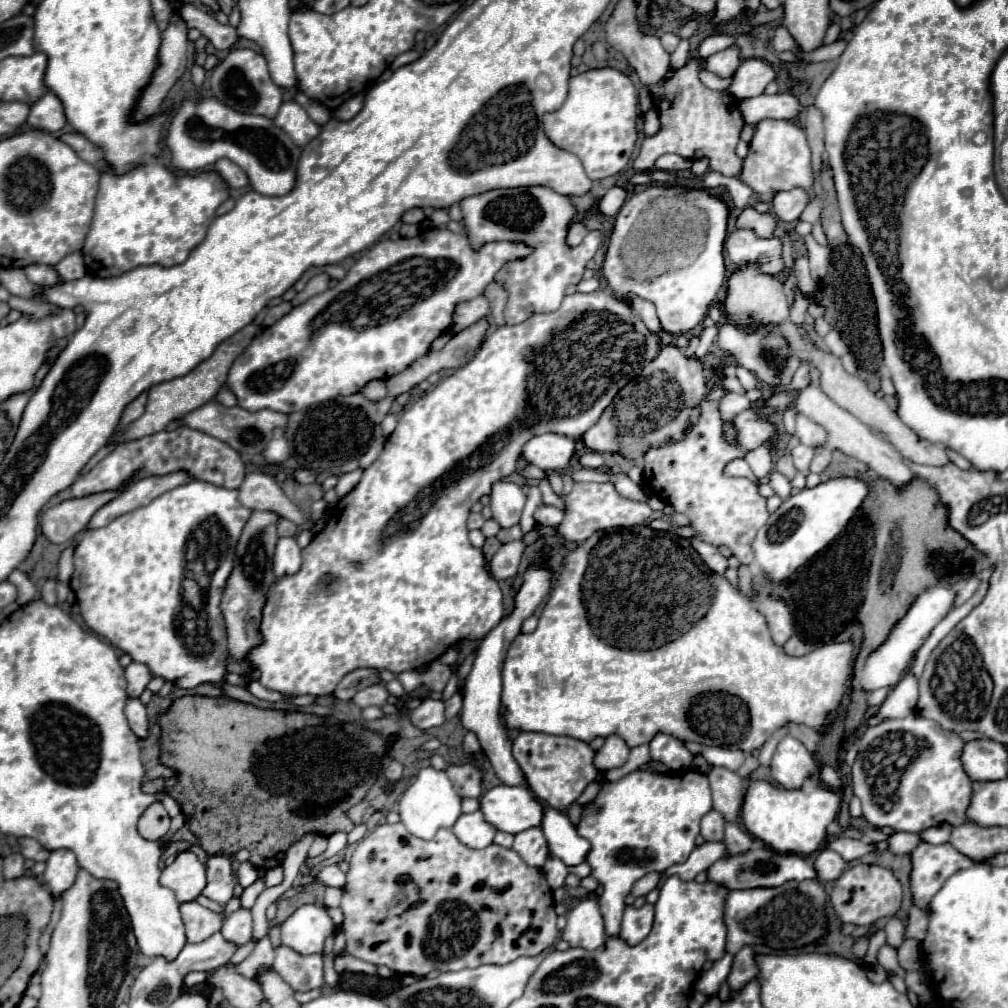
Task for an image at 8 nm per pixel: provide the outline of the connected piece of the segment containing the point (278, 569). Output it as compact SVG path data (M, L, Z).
M279 538L273 558L275 576L295 574L299 566L301 566L301 548L297 546L295 538Z

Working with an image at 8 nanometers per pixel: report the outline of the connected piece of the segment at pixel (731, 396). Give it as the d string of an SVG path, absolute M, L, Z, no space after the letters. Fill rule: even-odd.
M727 390L727 398L723 398L723 402L719 404L719 410L723 410L723 418L727 418L727 422L731 422L731 418L735 418L735 414L739 414L745 408L751 408L753 402L757 402L751 398L753 396L743 396L733 390Z

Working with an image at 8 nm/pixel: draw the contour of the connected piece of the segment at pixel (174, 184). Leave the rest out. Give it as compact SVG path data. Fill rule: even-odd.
M151 162L125 176L101 174L93 224L83 246L87 272L111 278L143 264L175 266L185 262L189 252L203 242L207 226L227 198L227 182L213 170L179 176L175 170Z

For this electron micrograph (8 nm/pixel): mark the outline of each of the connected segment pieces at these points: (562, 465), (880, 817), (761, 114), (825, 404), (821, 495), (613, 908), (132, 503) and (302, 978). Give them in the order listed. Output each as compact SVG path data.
M541 434L523 446L523 458L545 472L563 472L575 456L577 442L561 434Z
M907 716L901 720L887 720L863 734L863 744L859 744L857 758L851 766L853 792L863 804L865 820L875 828L893 828L905 832L923 832L937 824L961 826L967 822L967 806L971 804L973 782L961 766L963 746L967 742L955 734L943 730L933 720L923 716Z
M761 94L749 100L743 100L739 104L743 120L747 124L757 124L761 118L781 118L781 120L793 120L799 112L805 110L801 102L793 94Z
M801 390L797 392L797 398L795 398L795 404L797 404L797 410L811 418L813 422L817 422L819 426L825 428L827 432L827 446L835 448L835 450L841 450L843 454L855 458L855 460L861 460L861 462L867 462L867 466L871 470L875 470L881 478L889 480L897 490L903 490L907 484L911 484L917 476L913 470L909 470L903 460L901 460L901 454L887 442L887 440L881 440L877 438L869 426L863 426L863 422L859 422L851 412L843 410L841 406L837 406L831 398L827 398L827 394L823 394L823 390Z
M839 476L817 484L815 488L803 488L799 494L783 500L783 504L769 516L767 524L757 532L753 542L755 560L765 576L771 580L787 580L849 524L849 520L861 510L867 494L869 484L863 478Z
M695 768L685 770L681 774L657 774L651 770L635 770L623 776L619 782L607 782L605 770L601 770L595 782L601 784L601 790L583 808L581 820L575 828L579 836L591 842L591 854L587 854L587 864L591 866L591 876L603 888L599 896L599 906L605 918L605 932L607 936L617 936L625 910L625 896L633 890L633 884L647 872L665 872L669 866L685 862L689 858L691 850L695 848L695 838L699 836L699 822L713 808L711 788L707 776Z
M175 470L175 474L163 474L163 476L147 476L141 478L139 482L135 482L131 488L127 488L125 492L121 492L115 500L107 502L87 524L87 528L101 528L107 526L111 520L115 520L117 516L131 512L135 508L147 506L151 500L155 500L157 496L161 496L167 490L173 490L181 484L187 484L191 478L191 474L183 474L183 470Z
M289 946L275 950L275 972L297 992L307 992L323 986L323 958L321 954L303 956Z

